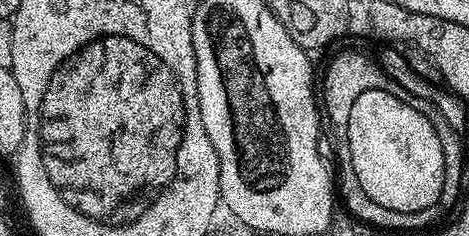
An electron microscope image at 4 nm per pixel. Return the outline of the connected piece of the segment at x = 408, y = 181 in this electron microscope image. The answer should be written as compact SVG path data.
M364 90L364 94L360 94L360 98L356 98L350 107L346 137L348 150L352 150L350 165L356 178L360 178L360 186L364 186L364 194L368 194L372 202L380 202L380 206L397 212L433 208L444 186L446 155L440 146L440 138L436 138L436 130L432 130L432 122L411 106L409 100L396 98L394 92Z

